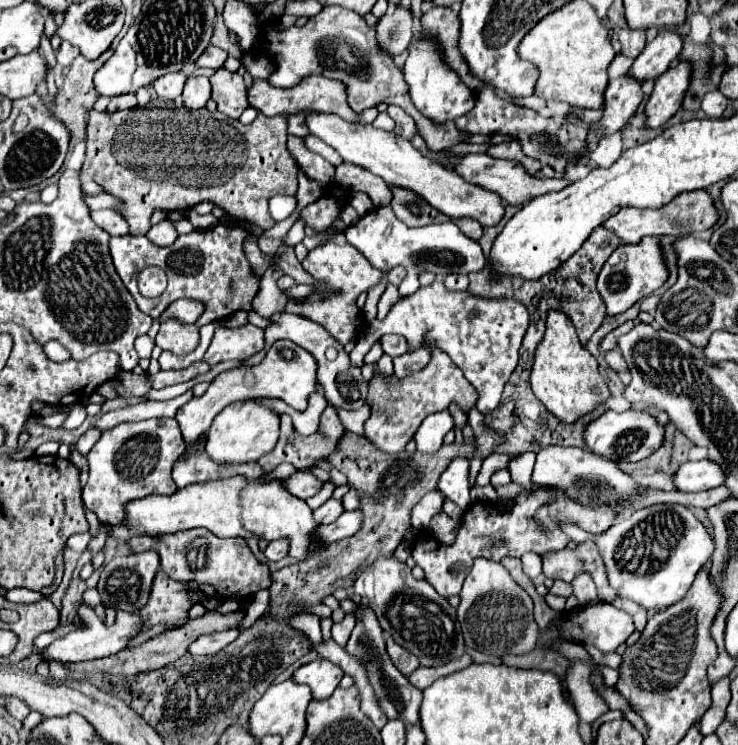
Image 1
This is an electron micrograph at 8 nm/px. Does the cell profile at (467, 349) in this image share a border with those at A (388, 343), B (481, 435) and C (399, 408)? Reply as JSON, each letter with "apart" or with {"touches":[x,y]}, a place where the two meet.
{"A":{"touches":[398,334]},"B":{"touches":[479,411]},"C":{"touches":[457,367]}}

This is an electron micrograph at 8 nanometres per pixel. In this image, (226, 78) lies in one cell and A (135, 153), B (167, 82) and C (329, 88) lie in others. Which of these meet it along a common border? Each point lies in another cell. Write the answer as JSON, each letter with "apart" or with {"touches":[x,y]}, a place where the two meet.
{"A":{"touches":[228,116]},"B":"apart","C":{"touches":[247,97]}}

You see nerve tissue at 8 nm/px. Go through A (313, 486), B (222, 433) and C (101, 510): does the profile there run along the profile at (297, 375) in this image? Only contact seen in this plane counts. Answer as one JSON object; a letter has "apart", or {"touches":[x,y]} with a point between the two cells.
{"A":"apart","B":{"touches":[223,409]},"C":{"touches":[181,432]}}

